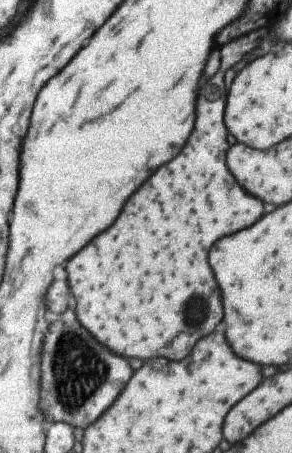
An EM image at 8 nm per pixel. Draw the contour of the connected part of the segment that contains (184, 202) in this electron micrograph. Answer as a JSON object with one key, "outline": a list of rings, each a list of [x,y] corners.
{"outline":[[[259,28],[244,34],[223,45],[220,49],[220,66],[217,74],[203,82],[195,100],[195,124],[181,148],[181,152],[157,168],[145,184],[123,204],[115,222],[95,236],[87,246],[83,246],[65,264],[69,288],[77,298],[77,320],[87,328],[99,344],[123,358],[149,360],[163,356],[167,360],[181,360],[193,348],[193,344],[213,332],[221,322],[221,302],[219,290],[215,286],[213,274],[207,266],[207,250],[221,236],[233,234],[241,228],[251,226],[259,220],[263,206],[253,196],[245,194],[225,168],[227,130],[223,126],[223,104],[225,88],[222,76],[227,68],[241,59],[241,56],[254,48],[261,38],[266,37],[268,28]]]}

